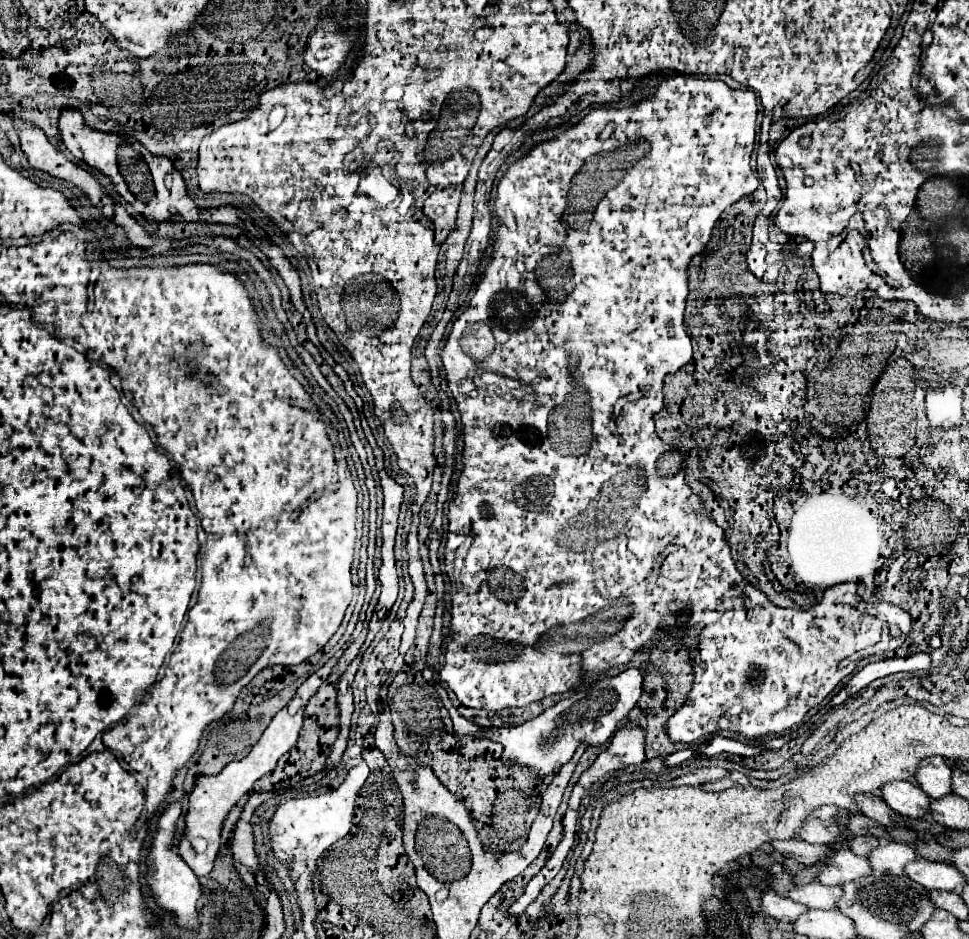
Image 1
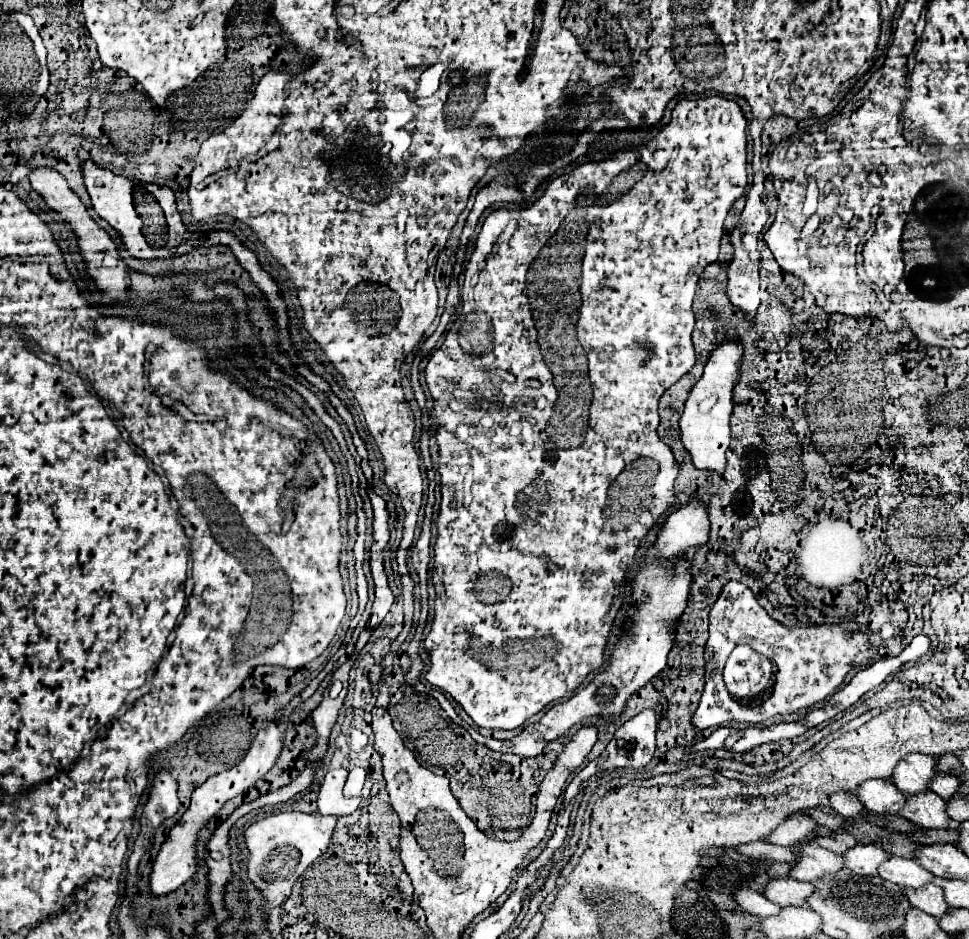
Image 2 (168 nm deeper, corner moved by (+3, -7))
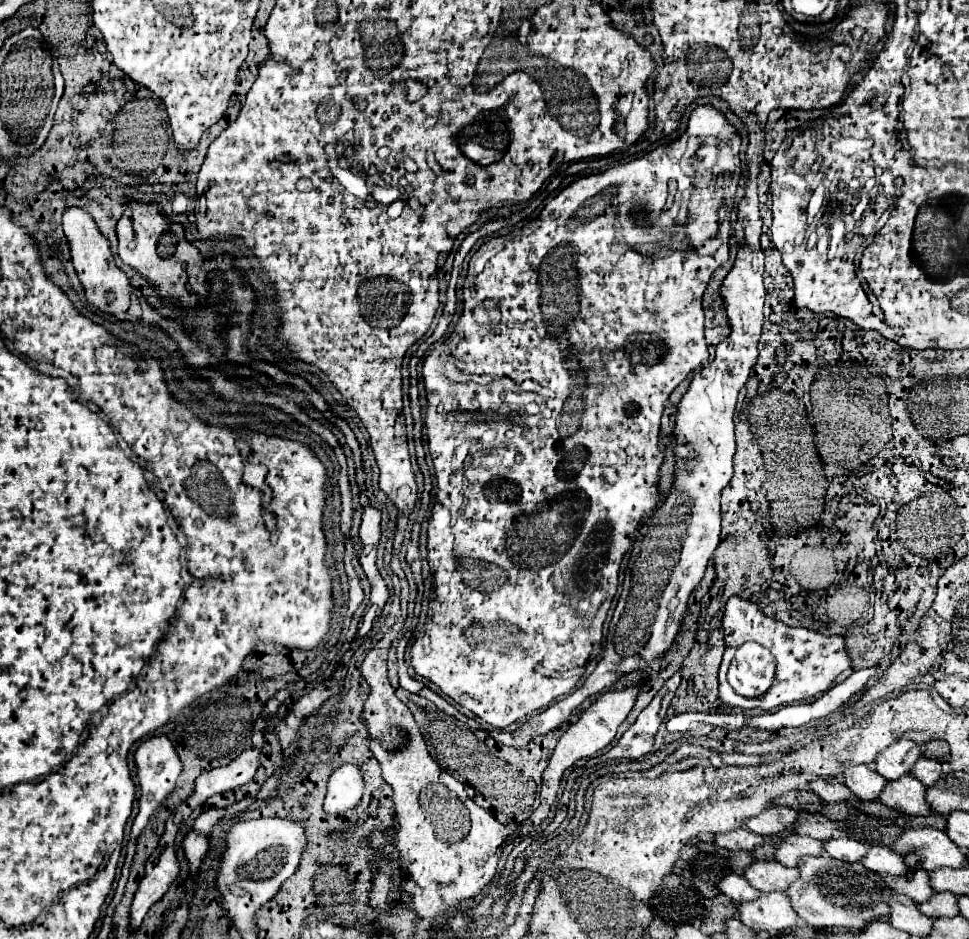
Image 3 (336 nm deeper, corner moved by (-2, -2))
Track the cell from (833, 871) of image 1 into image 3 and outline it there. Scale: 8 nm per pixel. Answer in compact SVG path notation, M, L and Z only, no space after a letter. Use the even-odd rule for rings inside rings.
M788 835L776 851L776 861L780 861L786 867L800 867L802 857L806 857L806 855L824 855L822 845L824 845L822 841L812 839L812 837Z

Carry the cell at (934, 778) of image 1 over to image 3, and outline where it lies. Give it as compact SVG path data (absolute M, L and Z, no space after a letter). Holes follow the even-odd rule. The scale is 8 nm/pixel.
M902 739L890 745L886 751L882 751L882 755L878 755L876 771L888 781L894 781L894 779L900 779L902 775L910 775L914 763L920 757L922 757L920 745L916 745L914 741Z

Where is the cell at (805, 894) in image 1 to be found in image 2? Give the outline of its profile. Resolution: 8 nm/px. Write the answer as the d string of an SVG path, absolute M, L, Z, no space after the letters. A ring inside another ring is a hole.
M771 878L763 890L763 896L771 900L777 906L805 906L805 900L809 898L809 892L813 892L813 884L787 878Z

